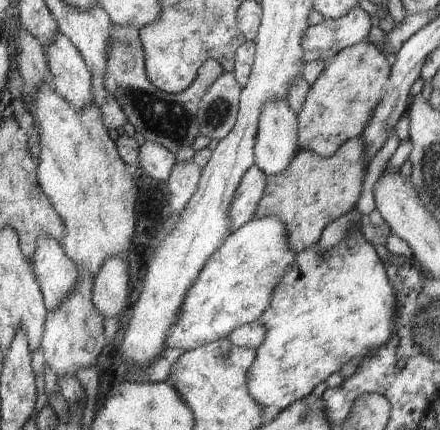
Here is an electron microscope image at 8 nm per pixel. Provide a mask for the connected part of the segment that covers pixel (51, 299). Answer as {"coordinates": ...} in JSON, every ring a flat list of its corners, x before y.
{"coordinates":[[47,234,38,239,36,250,29,259,46,308,53,311,70,294,75,282,78,282,79,269,67,257,61,244]]}

